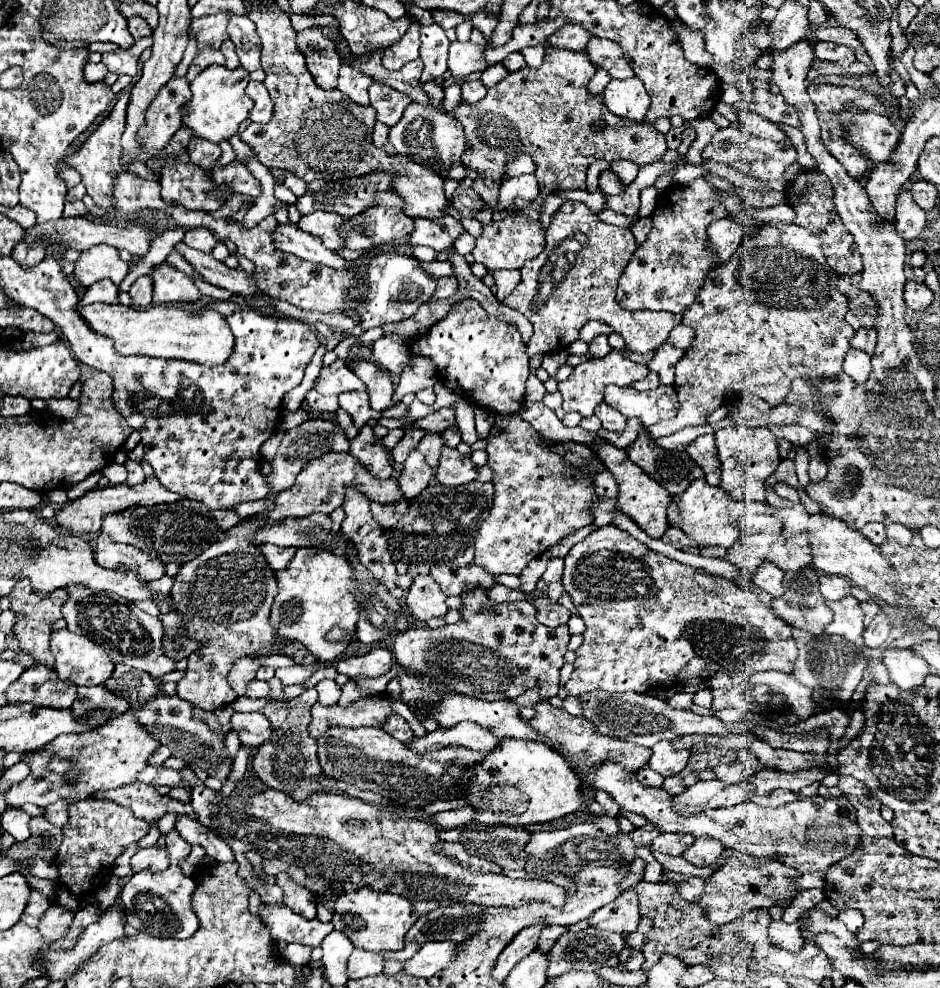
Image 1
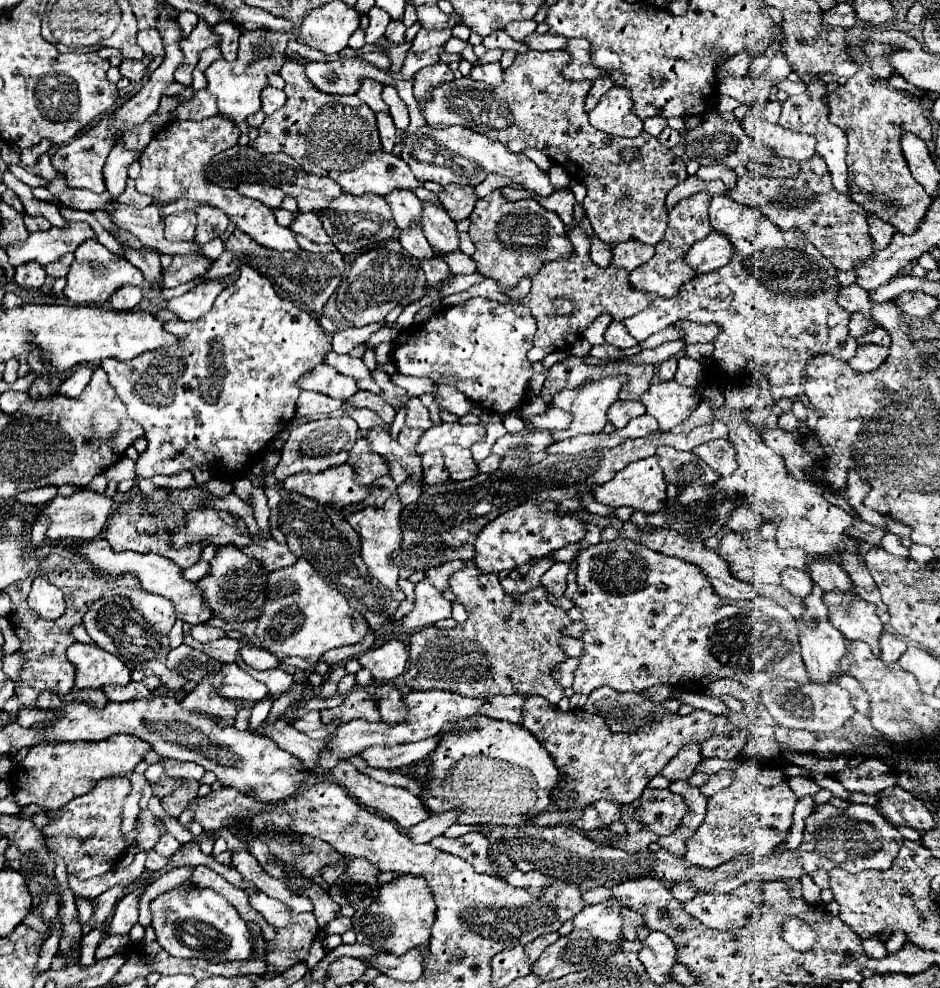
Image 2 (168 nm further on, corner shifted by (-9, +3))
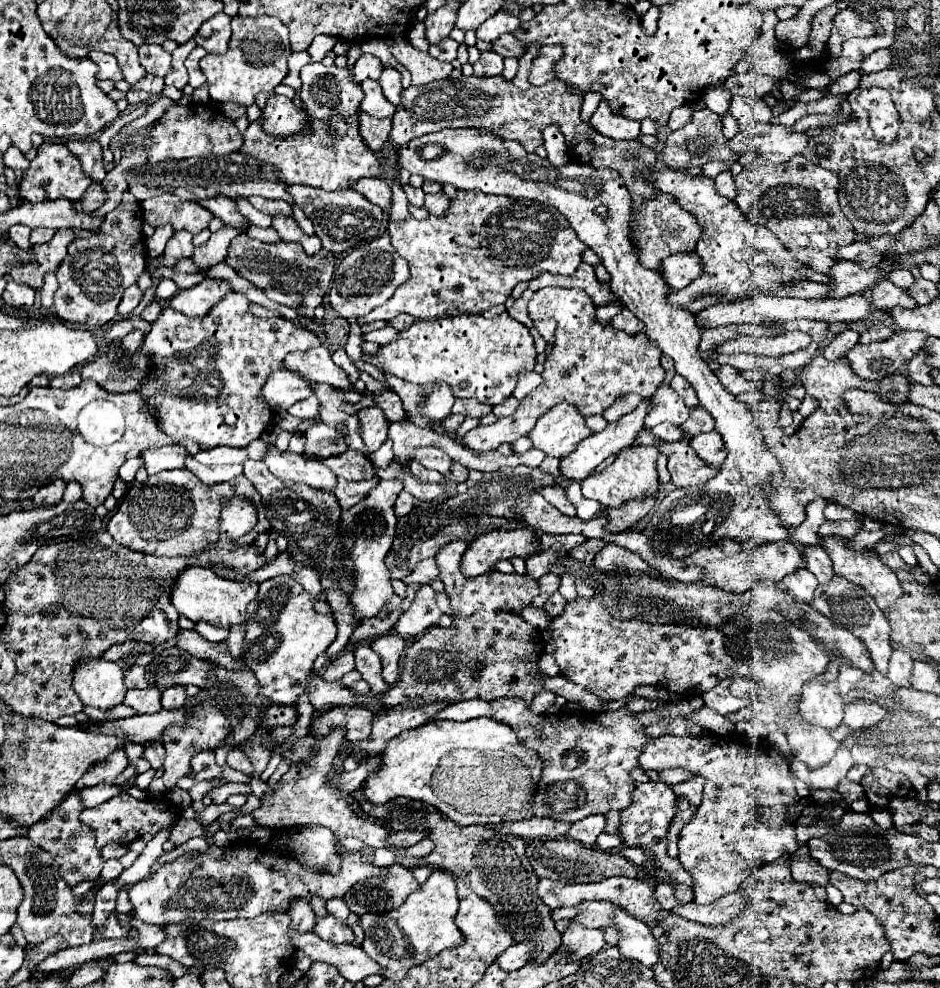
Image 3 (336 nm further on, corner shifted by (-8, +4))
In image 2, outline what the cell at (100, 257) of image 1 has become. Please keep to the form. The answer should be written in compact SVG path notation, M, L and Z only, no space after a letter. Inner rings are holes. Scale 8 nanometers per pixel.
M85 240L83 244L79 244L79 248L73 254L75 260L71 262L71 268L67 272L67 286L63 290L63 296L69 300L71 306L83 306L83 304L103 306L121 286L143 284L143 276L139 276L139 270L133 264L115 256L97 240Z

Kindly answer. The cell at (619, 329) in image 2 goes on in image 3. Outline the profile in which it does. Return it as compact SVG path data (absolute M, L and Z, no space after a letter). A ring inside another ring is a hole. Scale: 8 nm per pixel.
M622 307L622 311L610 323L614 325L614 329L624 331L628 335L638 335L642 331L642 321L632 311L626 311L626 307Z

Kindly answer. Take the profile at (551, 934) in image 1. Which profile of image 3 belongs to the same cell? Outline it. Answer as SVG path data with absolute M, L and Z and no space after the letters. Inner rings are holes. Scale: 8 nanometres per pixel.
M514 943L498 957L498 965L504 971L516 971L532 959L532 953L534 953L534 943Z

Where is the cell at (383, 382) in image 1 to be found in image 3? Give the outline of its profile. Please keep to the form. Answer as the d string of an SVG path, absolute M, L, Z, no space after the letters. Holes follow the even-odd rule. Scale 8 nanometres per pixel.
M324 345L314 347L306 353L290 353L284 359L284 365L290 371L298 371L300 375L304 375L310 381L332 385L344 393L354 391L346 371L332 361L332 355Z

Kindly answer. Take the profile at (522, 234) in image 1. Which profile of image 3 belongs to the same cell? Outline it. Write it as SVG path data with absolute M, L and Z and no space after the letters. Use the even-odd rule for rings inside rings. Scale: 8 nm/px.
M460 191L458 199L450 203L450 211L444 219L430 215L424 221L414 217L404 223L388 223L394 249L408 261L410 279L396 289L396 293L382 305L370 311L366 317L358 319L358 325L366 325L378 319L394 319L398 313L410 313L418 319L434 319L442 315L462 315L480 313L492 305L504 303L516 283L530 281L544 271L574 275L582 261L582 251L586 245L576 237L574 229L560 211L550 205L530 201L530 199L510 199L502 195L488 195L482 191Z

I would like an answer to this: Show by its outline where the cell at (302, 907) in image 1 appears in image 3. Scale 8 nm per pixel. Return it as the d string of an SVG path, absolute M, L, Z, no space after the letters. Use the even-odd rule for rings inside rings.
M326 913L324 917L316 917L316 925L314 925L312 931L316 935L320 935L322 939L330 939L334 943L350 943L352 937L354 937L352 929L346 923L338 921L330 913Z

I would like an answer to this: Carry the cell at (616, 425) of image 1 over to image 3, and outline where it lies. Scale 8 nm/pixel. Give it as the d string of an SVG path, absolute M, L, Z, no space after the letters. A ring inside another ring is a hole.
M630 393L630 395L622 395L620 399L616 399L616 403L606 409L606 413L602 415L608 423L616 423L622 415L628 415L630 411L634 411L638 407L638 403L642 403L642 397L636 395L636 393Z

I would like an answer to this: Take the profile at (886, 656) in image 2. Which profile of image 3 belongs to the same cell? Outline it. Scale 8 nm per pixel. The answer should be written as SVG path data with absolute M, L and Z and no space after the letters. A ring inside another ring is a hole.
M894 647L890 657L890 671L888 679L900 687L910 687L910 671L912 671L912 657L910 653L902 651L900 647Z

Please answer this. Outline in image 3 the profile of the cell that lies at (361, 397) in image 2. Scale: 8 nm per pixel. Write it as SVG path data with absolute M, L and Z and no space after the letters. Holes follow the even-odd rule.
M364 407L358 411L358 417L360 417L360 435L364 439L364 445L366 445L366 451L368 455L374 453L388 437L388 427L390 427L390 421L386 419L384 411L380 407Z

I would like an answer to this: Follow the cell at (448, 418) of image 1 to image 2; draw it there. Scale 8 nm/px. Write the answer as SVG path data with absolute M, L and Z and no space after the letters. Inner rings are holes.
M418 397L411 398L406 406L405 424L410 428L421 428L424 430L433 427L429 411L422 405Z

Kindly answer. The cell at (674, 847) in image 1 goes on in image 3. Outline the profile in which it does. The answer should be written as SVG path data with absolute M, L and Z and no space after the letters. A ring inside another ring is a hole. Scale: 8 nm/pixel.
M680 797L678 799L678 813L676 813L676 817L672 819L672 823L668 827L668 855L670 857L676 857L678 855L678 845L676 845L678 843L678 835L682 831L682 827L692 819L694 811L696 811L696 807L690 805L686 801L686 797Z

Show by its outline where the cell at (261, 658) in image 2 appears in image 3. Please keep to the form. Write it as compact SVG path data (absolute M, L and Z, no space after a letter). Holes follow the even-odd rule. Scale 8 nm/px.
M244 623L242 625L238 625L238 627L230 627L230 637L226 639L226 643L228 643L228 647L230 647L230 651L232 651L232 655L234 657L242 657L242 643L244 643L244 635L246 635L246 627L244 627Z

